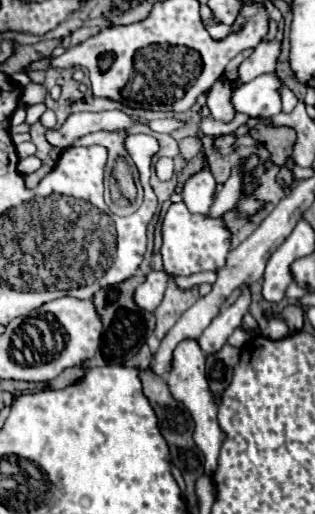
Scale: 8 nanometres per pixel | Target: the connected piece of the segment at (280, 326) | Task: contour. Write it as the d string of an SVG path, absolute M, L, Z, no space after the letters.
M270 319L268 325L264 327L262 335L268 339L284 339L288 335L288 327L282 319Z

